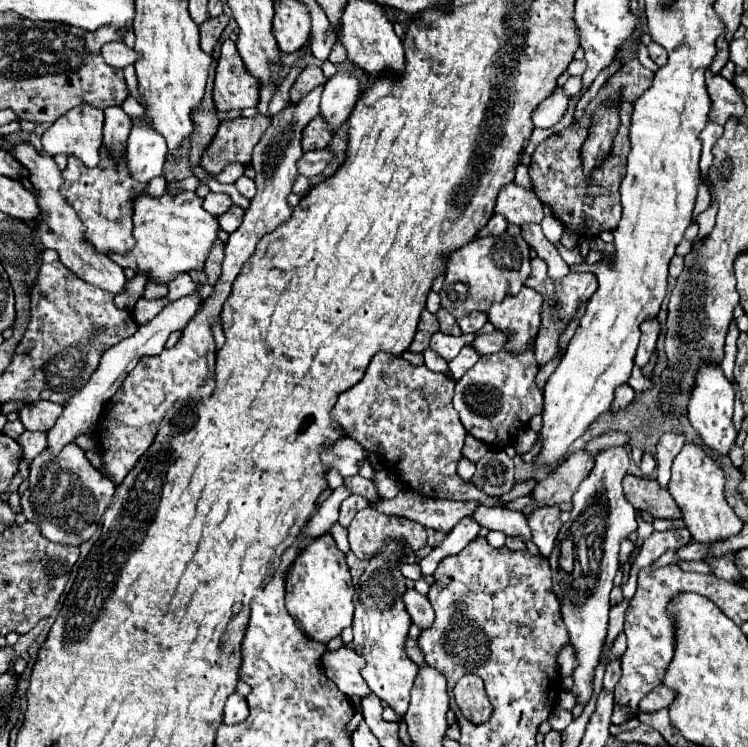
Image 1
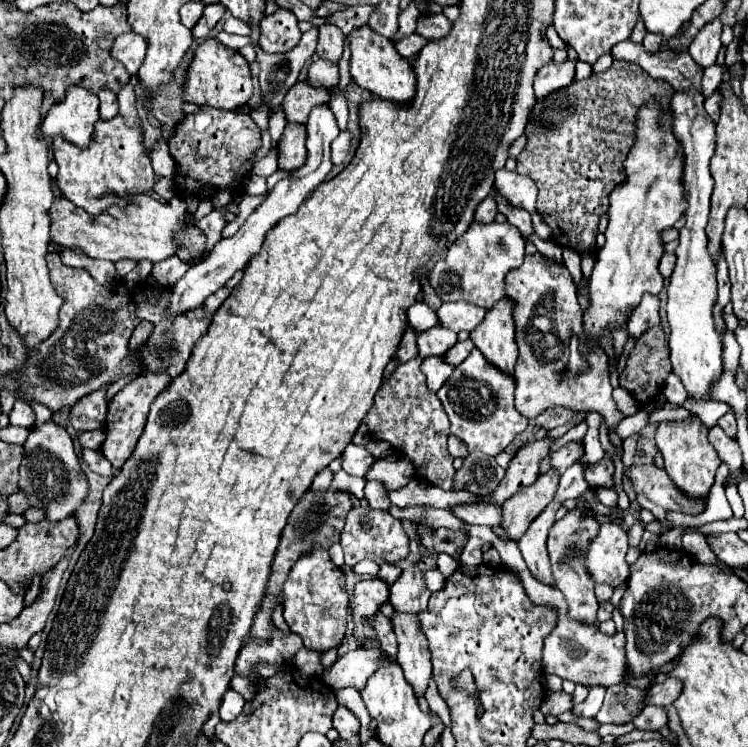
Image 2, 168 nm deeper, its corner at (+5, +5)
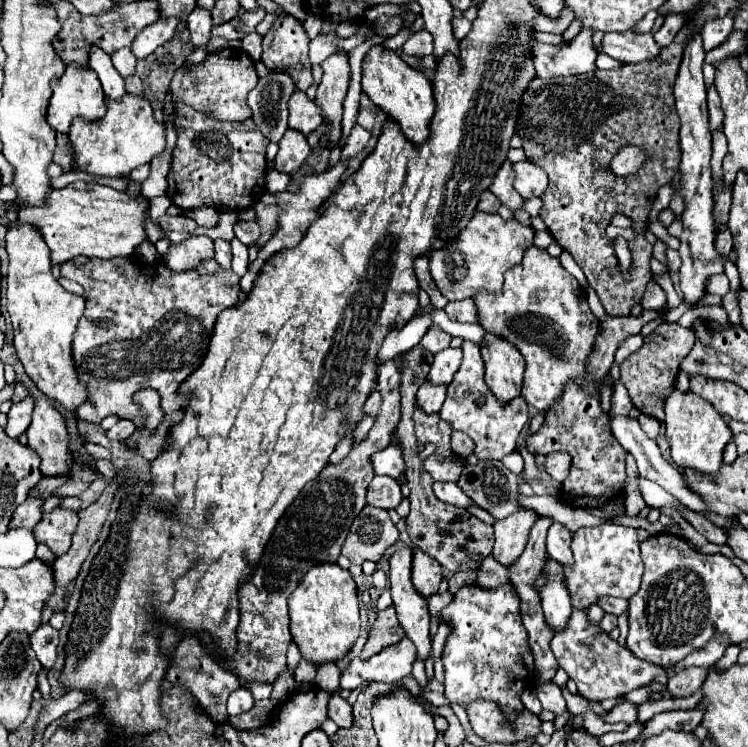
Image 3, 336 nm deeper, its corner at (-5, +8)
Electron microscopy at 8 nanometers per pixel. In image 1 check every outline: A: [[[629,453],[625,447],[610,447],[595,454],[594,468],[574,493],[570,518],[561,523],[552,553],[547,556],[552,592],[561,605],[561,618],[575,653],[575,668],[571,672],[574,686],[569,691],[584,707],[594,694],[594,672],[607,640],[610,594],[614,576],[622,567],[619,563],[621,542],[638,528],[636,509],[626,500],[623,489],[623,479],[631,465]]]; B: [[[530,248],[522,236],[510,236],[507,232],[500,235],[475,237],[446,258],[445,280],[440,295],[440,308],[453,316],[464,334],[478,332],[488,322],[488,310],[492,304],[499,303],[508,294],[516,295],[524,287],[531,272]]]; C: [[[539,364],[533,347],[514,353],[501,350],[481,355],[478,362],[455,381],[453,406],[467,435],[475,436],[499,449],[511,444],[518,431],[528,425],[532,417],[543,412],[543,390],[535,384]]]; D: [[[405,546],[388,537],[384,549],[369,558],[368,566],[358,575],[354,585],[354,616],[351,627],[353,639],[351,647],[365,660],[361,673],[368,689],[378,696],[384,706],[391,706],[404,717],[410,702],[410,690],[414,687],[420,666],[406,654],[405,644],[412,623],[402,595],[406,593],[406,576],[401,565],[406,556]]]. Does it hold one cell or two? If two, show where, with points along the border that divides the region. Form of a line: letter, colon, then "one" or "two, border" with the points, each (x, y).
A: one
B: two, border (486, 313), (474, 310), (458, 321)
C: one
D: one

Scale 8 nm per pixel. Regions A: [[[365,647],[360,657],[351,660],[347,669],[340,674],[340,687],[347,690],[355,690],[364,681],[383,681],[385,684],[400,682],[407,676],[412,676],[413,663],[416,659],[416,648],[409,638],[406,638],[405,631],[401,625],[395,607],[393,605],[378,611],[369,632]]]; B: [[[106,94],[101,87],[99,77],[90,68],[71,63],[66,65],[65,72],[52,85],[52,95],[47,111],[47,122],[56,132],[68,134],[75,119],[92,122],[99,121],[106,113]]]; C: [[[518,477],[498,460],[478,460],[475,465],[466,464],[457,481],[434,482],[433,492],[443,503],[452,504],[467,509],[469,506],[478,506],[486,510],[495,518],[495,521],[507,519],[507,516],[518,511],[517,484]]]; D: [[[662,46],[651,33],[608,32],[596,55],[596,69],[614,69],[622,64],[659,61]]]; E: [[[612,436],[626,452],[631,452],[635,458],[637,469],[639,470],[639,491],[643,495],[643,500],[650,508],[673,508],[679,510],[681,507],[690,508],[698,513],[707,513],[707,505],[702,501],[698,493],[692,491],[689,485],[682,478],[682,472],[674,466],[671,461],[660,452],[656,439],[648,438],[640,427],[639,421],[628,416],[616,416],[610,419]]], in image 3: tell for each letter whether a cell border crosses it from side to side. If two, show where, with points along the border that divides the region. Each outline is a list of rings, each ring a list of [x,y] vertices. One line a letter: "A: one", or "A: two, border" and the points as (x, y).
A: two, border (405, 637), (403, 636), (391, 645), (383, 646), (368, 657), (359, 657)
B: one
C: two, border (456, 481), (458, 487), (476, 505)
D: two, border (598, 52), (606, 53), (622, 63)
E: two, border (640, 478), (643, 477), (654, 481), (671, 493), (683, 505)

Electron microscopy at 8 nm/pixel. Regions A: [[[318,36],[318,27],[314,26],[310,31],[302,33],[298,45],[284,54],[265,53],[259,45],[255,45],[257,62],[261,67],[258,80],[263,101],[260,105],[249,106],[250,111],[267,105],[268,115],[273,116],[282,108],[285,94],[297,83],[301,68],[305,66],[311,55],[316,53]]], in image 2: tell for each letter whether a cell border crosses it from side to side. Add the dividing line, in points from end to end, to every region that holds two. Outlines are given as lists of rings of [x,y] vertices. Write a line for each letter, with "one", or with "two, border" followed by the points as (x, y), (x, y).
A: one

